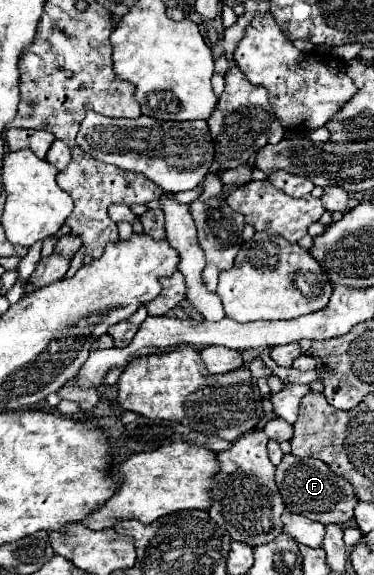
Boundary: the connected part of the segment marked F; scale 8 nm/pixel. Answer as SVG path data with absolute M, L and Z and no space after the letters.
M286 454L280 466L276 468L276 484L280 488L288 512L302 514L320 524L346 524L352 518L354 506L358 504L354 488L344 478L330 472L330 468L316 458L298 458Z

